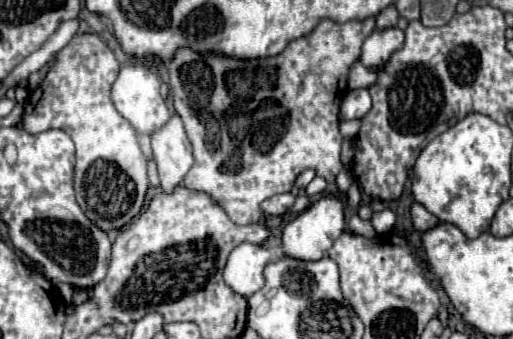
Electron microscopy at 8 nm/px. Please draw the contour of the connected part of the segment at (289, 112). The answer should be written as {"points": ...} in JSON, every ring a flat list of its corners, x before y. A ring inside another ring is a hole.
{"points":[[323,19,315,31,307,37,301,37,301,39,295,39,287,45,287,49,283,53,279,53,277,57,267,57,267,59,253,59,253,61,239,61,239,59,229,59,229,57,221,57,221,55,201,55,201,53,195,53,191,49,179,49,173,57,173,61,169,61,169,81,171,81,171,95,173,95,173,103,175,103,175,111,179,113,179,117,183,119,183,125,185,125,185,131,187,131,187,137,193,145,193,157,195,157,195,163,191,167,191,171,187,173,183,185,187,189,193,189,193,191,201,191,201,193,207,193,225,213,227,217,235,223,235,225,251,225,251,223,259,223,263,219,263,209,261,209,261,203,273,195,279,195,279,193,287,193,291,191,295,179,299,173,303,173,305,169,319,169,319,175,325,177,325,179,331,179,335,177,343,165,341,165,341,143,343,143,343,137,339,133,339,105,345,97,345,91,347,91,347,75,349,75,349,69,355,61,359,61,361,57,361,45,363,41,371,35,371,31,375,29,375,23,373,19,365,19,365,21,347,21,347,23,335,23,331,19],[231,125,233,127,241,127,239,133,243,135,231,135]]}

